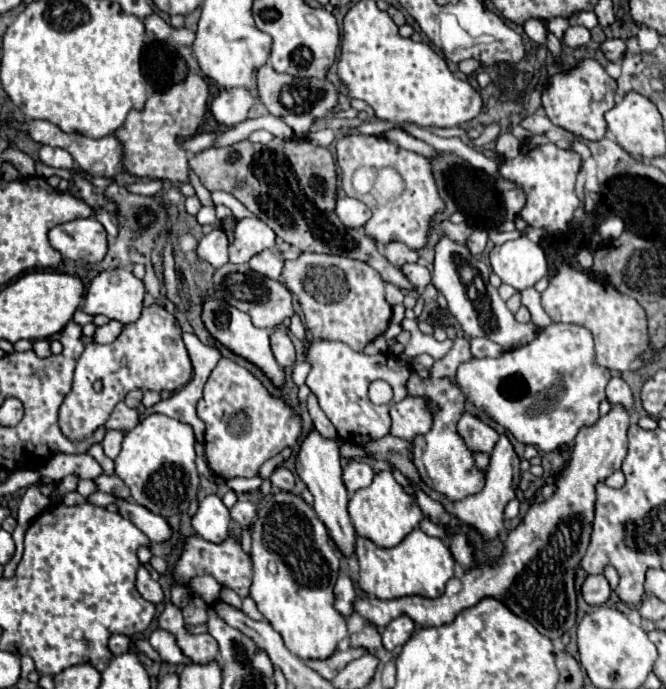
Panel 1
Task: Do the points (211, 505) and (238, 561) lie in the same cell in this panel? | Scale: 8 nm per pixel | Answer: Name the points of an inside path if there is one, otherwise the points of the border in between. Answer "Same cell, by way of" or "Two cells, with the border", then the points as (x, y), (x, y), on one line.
Two cells, with the border (196, 535), (208, 542), (221, 544), (228, 538), (230, 532)

